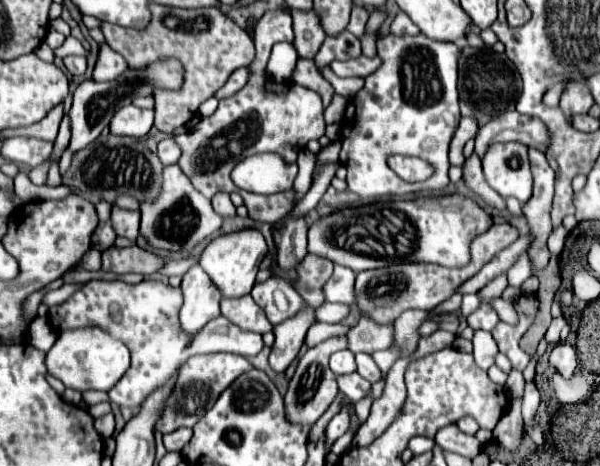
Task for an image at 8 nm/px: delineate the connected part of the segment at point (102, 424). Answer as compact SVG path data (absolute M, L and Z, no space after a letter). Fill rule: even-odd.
M109 412L109 414L103 416L103 418L99 418L99 420L95 422L95 428L97 428L97 432L99 432L103 438L111 438L111 436L113 436L113 430L115 430L113 412Z

